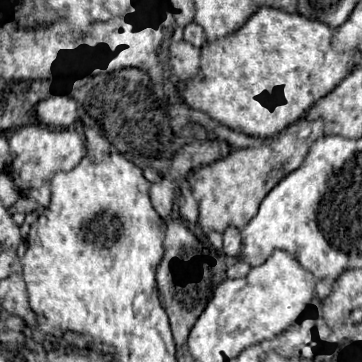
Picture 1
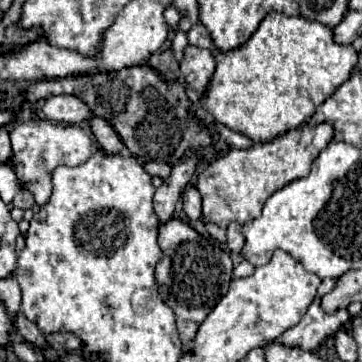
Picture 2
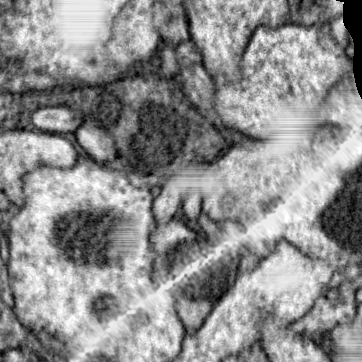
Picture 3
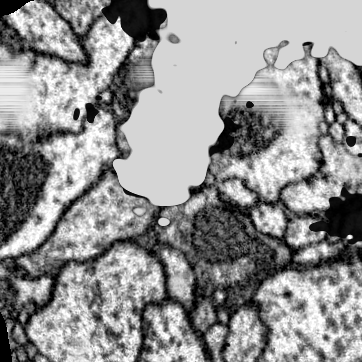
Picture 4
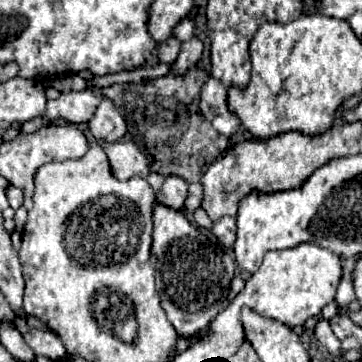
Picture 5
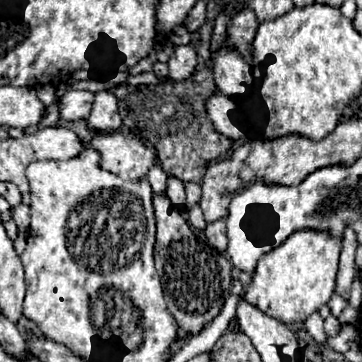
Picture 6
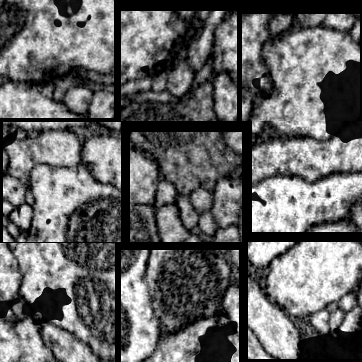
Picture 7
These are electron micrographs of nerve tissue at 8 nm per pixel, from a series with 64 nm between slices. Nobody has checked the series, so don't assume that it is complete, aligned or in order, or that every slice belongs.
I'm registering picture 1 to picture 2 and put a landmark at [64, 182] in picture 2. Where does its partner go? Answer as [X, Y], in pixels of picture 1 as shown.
[60, 186]

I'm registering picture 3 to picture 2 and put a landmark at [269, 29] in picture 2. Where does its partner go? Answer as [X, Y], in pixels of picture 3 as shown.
[258, 41]

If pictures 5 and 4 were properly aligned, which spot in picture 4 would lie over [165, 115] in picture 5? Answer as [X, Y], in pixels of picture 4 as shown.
[217, 242]

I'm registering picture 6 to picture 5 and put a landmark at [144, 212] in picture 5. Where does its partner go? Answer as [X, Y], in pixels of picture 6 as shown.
[145, 207]

